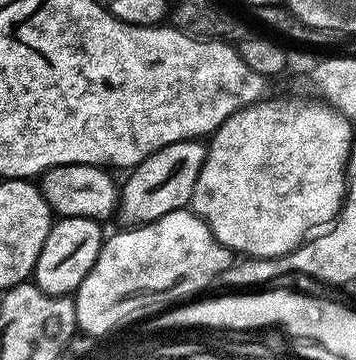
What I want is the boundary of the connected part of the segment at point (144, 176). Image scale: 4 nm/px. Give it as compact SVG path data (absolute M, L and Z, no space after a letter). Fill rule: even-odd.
M198 138L182 139L165 149L153 152L145 161L130 168L126 183L121 187L121 215L131 225L152 223L170 211L182 211L191 202L203 163L207 159L208 144Z

